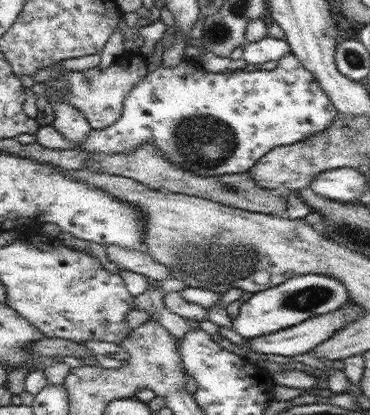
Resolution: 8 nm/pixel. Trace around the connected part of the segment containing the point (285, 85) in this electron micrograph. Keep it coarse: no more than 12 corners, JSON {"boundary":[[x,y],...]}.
{"boundary":[[293,54],[273,70],[151,70],[73,146],[153,142],[195,176],[249,172],[337,110]]}

